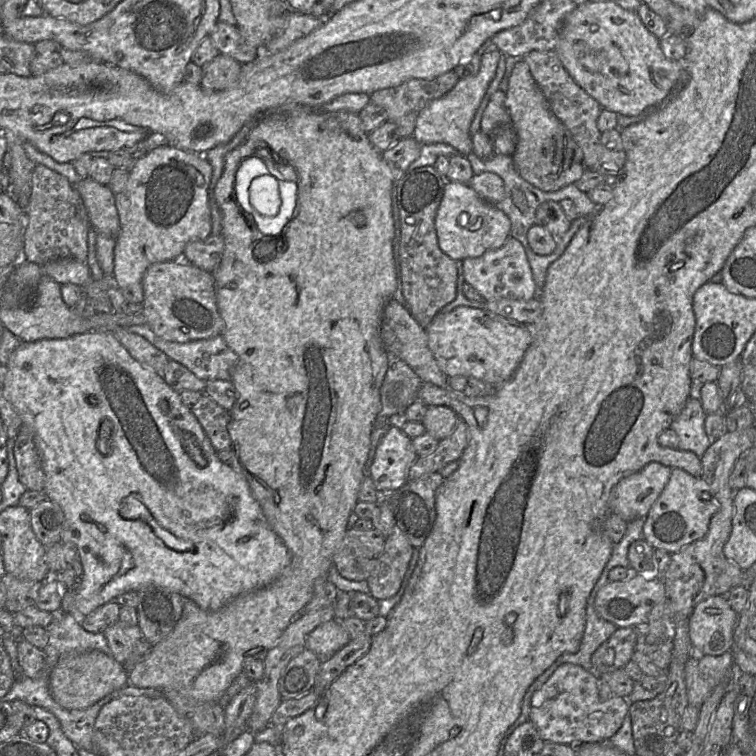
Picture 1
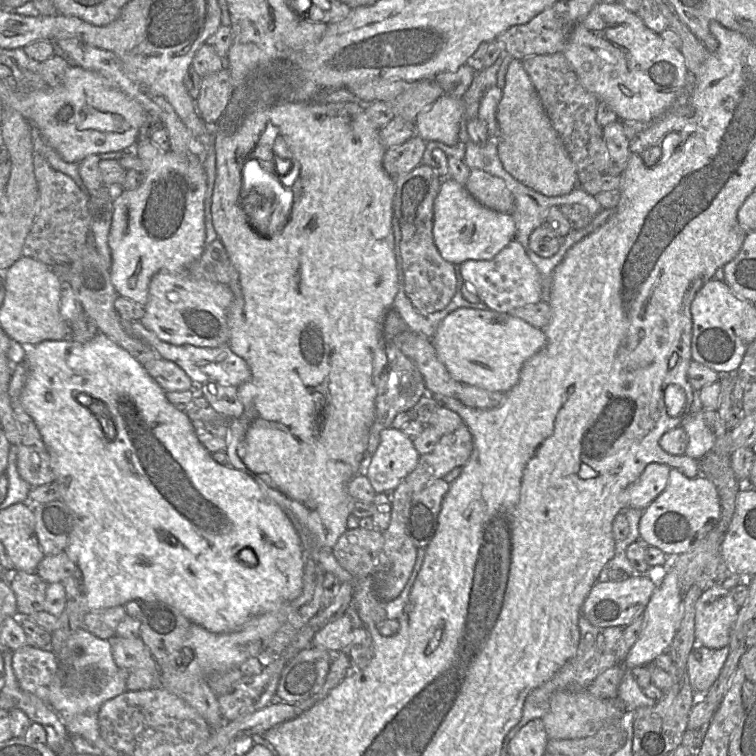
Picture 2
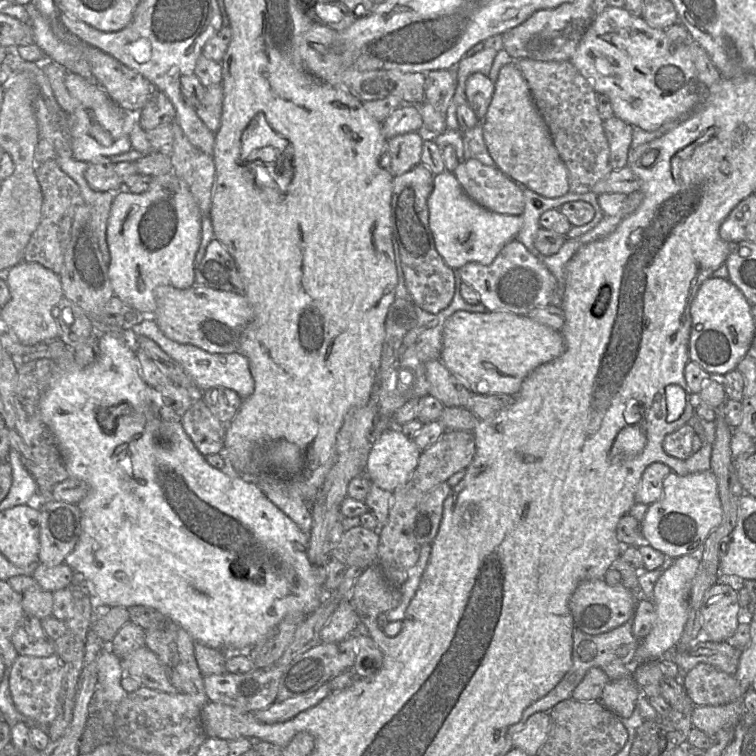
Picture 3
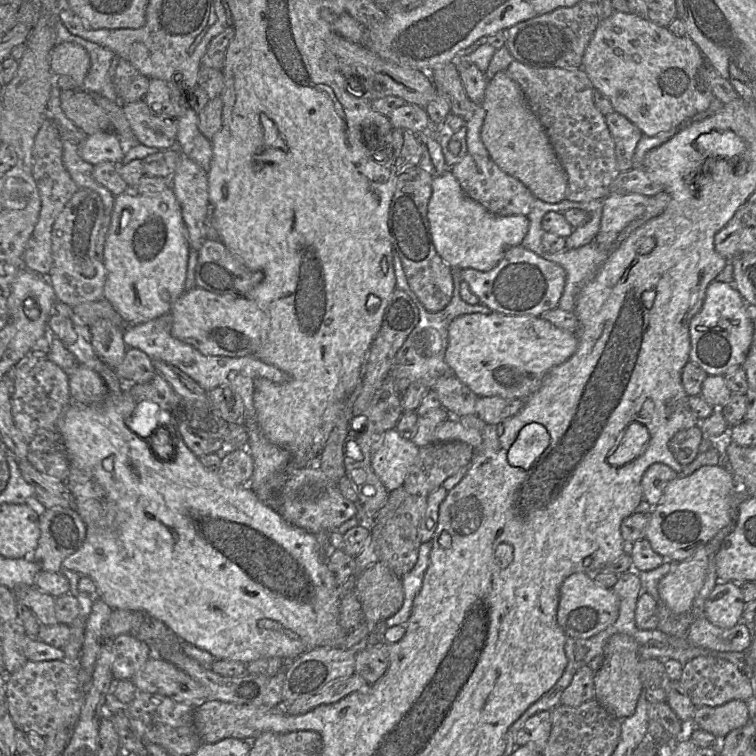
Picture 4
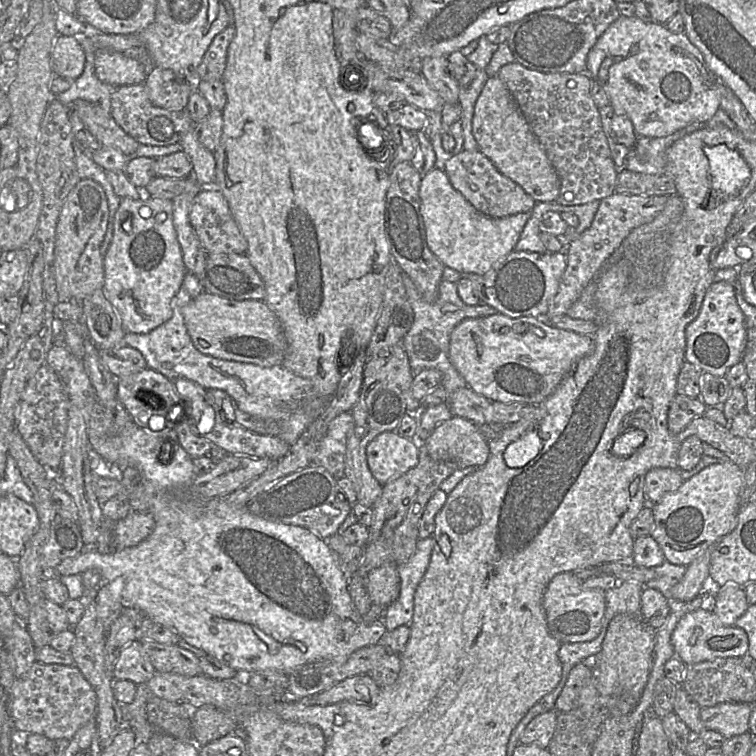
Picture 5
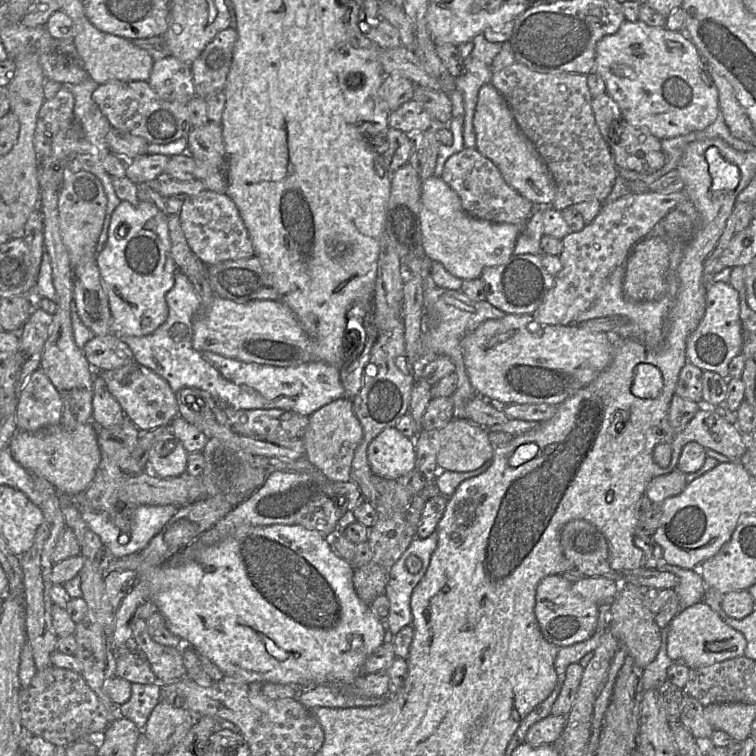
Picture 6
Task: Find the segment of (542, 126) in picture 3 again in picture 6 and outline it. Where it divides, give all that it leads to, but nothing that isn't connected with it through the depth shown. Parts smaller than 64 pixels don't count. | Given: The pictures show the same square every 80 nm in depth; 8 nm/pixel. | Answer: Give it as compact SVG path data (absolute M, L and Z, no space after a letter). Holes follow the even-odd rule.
M491 83L483 85L478 93L473 128L476 149L497 166L509 186L534 204L553 205L557 187L552 173L520 130L503 96Z

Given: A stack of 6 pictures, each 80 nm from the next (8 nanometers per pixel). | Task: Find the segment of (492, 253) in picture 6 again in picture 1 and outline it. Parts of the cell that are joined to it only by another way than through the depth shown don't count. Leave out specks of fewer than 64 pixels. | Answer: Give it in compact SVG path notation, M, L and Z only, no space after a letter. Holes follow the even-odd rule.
M446 180L442 200L436 212L435 230L438 246L451 259L464 260L483 255L487 250L501 247L510 237L508 216L482 199L469 184ZM466 213L470 224L461 225L459 217Z

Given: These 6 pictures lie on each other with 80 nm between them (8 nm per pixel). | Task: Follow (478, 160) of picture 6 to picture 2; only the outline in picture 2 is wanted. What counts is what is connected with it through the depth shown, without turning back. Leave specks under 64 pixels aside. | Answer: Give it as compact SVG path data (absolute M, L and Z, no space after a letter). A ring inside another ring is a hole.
M471 169L465 188L483 206L511 215L514 197L502 178L480 169Z

